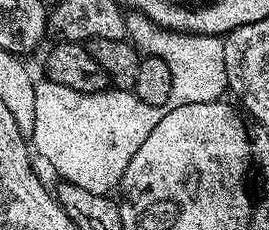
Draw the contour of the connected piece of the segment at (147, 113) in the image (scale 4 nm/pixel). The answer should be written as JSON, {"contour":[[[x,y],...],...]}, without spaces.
{"contour":[[[43,81],[35,83],[34,128],[30,135],[35,153],[40,153],[63,181],[97,192],[115,191],[134,152],[142,148],[142,140],[158,124],[161,107],[146,104],[128,88],[87,94],[66,82]]]}

